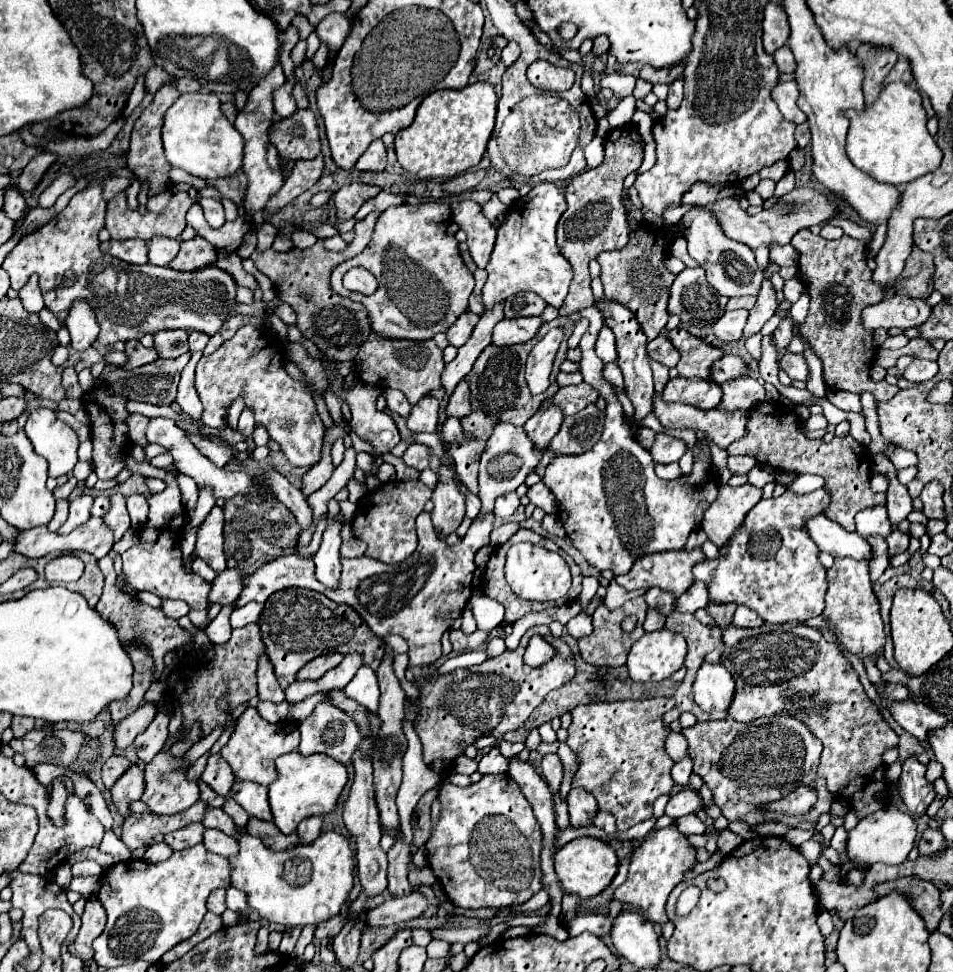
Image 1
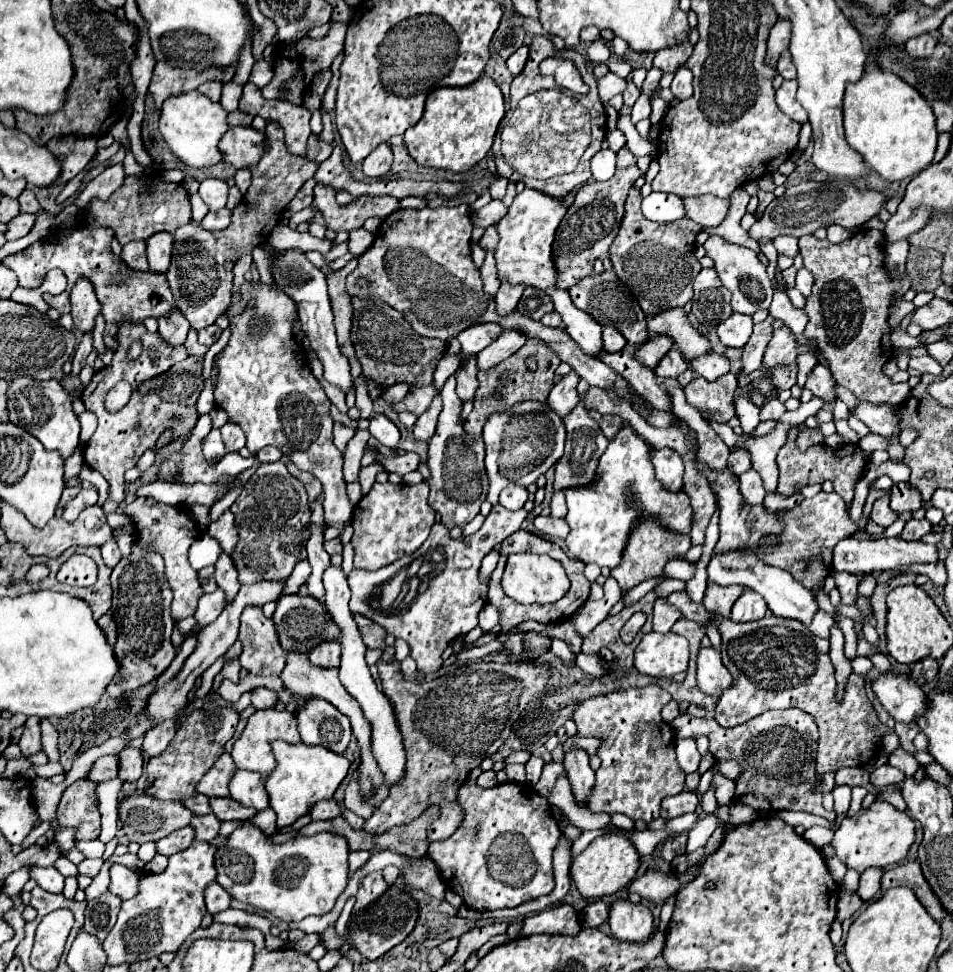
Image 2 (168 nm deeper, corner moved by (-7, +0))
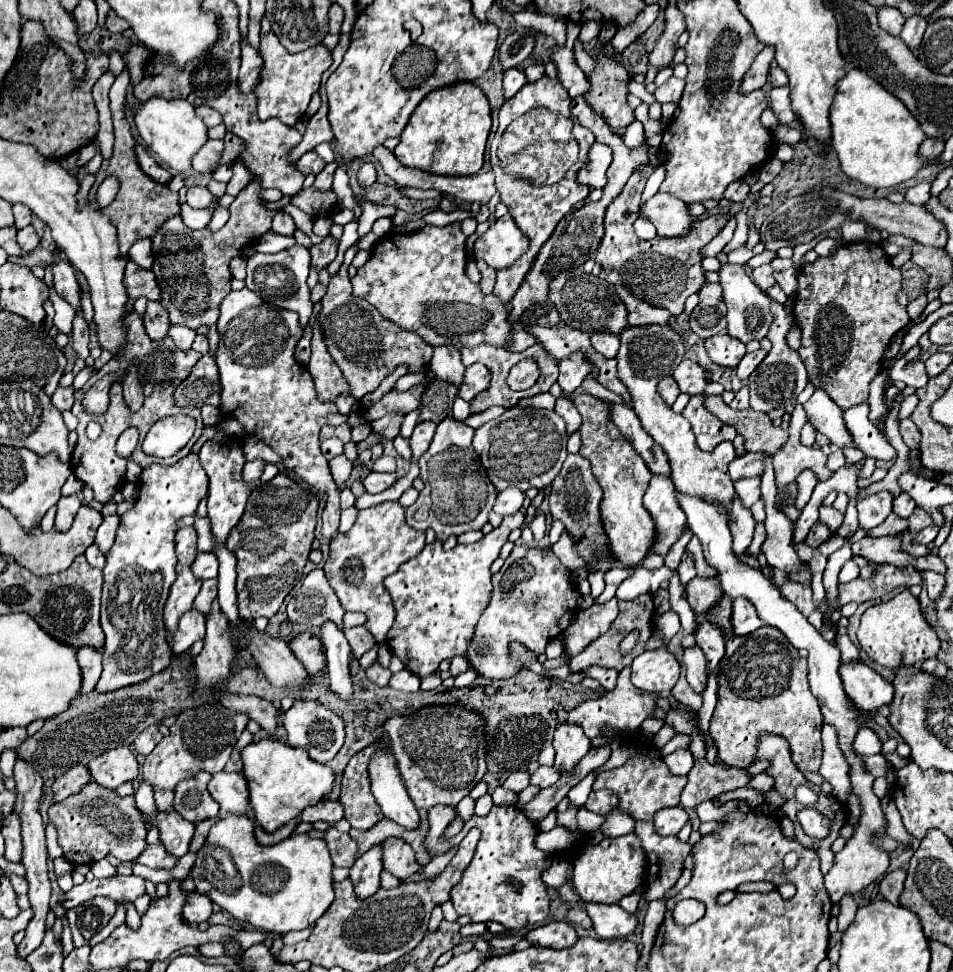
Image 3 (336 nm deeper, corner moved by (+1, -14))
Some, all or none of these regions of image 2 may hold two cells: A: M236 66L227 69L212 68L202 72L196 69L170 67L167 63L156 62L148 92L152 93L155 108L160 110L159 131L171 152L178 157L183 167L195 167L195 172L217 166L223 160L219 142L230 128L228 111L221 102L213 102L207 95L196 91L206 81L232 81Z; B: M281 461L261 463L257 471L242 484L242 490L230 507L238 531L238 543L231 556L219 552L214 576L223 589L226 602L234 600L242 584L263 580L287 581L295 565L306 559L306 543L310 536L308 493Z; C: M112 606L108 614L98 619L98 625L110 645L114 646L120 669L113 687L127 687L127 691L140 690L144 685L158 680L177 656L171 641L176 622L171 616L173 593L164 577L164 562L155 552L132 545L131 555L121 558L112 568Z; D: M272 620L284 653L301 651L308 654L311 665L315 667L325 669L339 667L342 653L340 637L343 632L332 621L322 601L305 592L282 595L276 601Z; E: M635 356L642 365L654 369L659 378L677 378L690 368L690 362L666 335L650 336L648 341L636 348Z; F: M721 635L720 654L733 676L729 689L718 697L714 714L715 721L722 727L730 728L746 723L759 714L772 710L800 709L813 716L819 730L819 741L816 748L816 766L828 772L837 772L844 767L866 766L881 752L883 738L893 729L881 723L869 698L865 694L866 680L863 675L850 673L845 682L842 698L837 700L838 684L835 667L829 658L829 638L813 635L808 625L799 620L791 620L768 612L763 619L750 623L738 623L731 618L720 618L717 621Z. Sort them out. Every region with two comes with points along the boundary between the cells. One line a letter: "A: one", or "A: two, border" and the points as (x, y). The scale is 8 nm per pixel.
A: two, border (195, 90), (169, 96), (162, 103), (161, 110)
B: two, border (231, 556), (237, 571), (237, 577), (242, 583)
C: two, border (109, 612), (117, 630), (114, 645)
D: two, border (339, 640), (321, 641), (307, 653)
E: two, border (673, 345), (662, 357), (654, 368)
F: one

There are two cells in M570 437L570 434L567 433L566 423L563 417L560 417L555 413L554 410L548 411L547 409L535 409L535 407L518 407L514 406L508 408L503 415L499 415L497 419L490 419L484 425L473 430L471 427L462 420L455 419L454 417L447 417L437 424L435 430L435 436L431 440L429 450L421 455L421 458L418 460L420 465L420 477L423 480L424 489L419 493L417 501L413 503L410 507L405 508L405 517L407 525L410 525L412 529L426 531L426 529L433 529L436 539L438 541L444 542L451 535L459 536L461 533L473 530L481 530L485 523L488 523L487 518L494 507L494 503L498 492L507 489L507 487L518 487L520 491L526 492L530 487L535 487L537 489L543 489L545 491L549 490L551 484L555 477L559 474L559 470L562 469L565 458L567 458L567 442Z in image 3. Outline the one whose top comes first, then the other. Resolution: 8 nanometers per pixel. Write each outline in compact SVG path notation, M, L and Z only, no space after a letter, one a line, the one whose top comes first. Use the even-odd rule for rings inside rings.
M514 406L476 428L472 445L498 492L507 487L518 487L522 492L530 487L547 491L567 458L569 437L565 420L554 410Z
M447 417L437 424L429 450L418 460L418 477L423 480L425 488L419 493L417 501L405 508L407 525L412 529L424 532L433 529L436 539L444 542L451 535L481 530L488 523L487 518L494 507L498 490L488 479L487 471L472 445L474 433L475 430L466 422L454 417Z

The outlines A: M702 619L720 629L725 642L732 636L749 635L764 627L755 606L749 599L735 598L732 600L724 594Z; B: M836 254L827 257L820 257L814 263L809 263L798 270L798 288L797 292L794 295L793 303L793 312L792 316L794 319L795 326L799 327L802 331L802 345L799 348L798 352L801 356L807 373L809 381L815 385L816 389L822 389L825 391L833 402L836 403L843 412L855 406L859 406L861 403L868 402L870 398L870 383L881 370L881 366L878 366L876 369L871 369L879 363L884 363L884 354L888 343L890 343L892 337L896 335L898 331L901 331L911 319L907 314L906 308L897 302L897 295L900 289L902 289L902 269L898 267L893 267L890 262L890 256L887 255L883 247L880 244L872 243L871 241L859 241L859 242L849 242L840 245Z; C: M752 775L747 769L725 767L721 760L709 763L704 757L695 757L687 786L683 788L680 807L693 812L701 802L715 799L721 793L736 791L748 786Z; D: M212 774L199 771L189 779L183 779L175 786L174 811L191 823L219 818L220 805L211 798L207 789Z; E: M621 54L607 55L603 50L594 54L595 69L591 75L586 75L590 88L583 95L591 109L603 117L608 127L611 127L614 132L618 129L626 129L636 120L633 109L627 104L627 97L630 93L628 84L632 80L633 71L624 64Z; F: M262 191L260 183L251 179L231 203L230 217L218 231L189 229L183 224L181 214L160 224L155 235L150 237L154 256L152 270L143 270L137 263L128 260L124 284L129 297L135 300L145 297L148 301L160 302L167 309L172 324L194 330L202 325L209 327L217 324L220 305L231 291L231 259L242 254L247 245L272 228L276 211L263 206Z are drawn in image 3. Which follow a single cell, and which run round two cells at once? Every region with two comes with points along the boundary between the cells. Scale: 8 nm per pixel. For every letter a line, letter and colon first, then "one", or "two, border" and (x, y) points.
A: two, border (733, 600), (730, 618), (732, 635)
B: one
C: one
D: one
E: one
F: two, border (152, 269), (160, 290), (160, 302)

